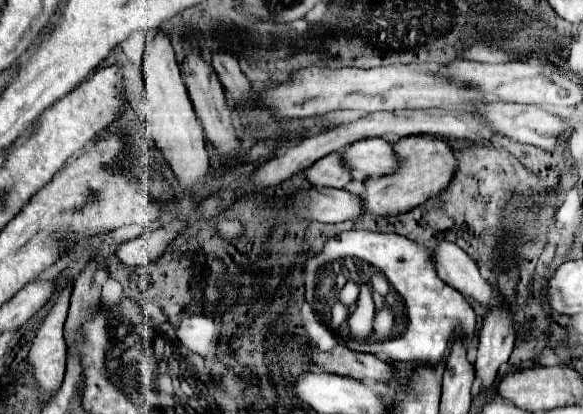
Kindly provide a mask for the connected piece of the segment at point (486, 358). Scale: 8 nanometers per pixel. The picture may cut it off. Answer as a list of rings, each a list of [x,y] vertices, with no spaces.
[[[511,310],[489,312],[479,332],[479,352],[475,362],[475,378],[481,384],[481,392],[493,388],[497,370],[503,362],[509,360],[513,342],[515,342],[515,330],[513,330]]]

